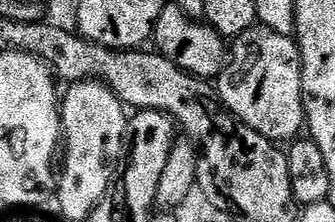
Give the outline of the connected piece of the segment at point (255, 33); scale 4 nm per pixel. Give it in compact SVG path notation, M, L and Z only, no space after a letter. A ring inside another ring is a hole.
M253 27L235 38L230 56L218 78L218 96L235 120L248 125L267 141L288 143L301 136L306 125L304 92L300 78L300 46L291 36L276 34L274 30Z

